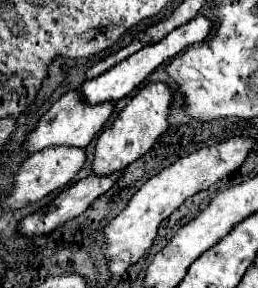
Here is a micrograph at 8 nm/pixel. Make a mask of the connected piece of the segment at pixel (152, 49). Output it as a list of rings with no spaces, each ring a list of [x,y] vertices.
[[[195,16],[191,22],[175,28],[173,32],[169,32],[163,40],[155,42],[155,44],[149,44],[145,48],[141,48],[139,52],[135,52],[133,56],[125,58],[123,62],[119,62],[115,68],[109,68],[107,72],[103,72],[101,76],[97,76],[95,80],[85,80],[83,86],[79,88],[79,94],[81,94],[81,100],[87,102],[87,104],[101,104],[101,102],[117,102],[121,98],[125,98],[127,94],[131,94],[159,64],[167,62],[169,58],[177,56],[181,50],[185,50],[187,46],[191,44],[197,44],[197,42],[203,42],[207,38],[207,34],[211,32],[213,28],[213,20],[211,18],[205,18],[205,16]]]

